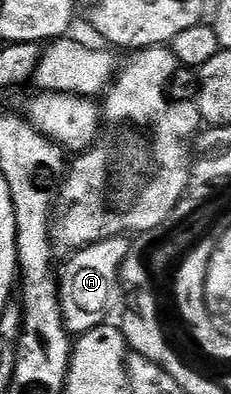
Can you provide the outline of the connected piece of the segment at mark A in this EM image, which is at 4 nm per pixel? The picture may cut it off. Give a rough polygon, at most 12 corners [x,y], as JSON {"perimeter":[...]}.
{"perimeter":[[127,237],[80,247],[58,280],[72,336],[124,302]]}

